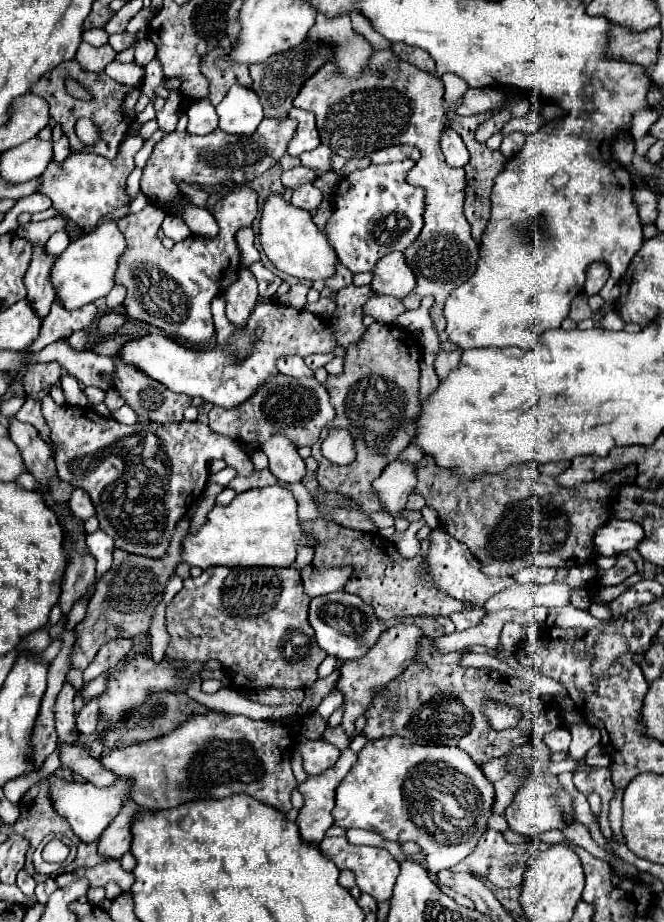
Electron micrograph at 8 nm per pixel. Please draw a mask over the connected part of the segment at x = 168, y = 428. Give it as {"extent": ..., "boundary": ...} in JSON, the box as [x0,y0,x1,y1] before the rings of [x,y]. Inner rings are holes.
{"extent":[41,394,253,558],"boundary":[[[47,394],[41,400],[43,418],[51,428],[51,440],[57,446],[57,474],[61,480],[69,482],[73,488],[83,488],[97,508],[99,526],[107,532],[115,548],[125,550],[129,554],[161,558],[167,554],[169,542],[173,538],[177,522],[187,514],[187,510],[197,502],[203,494],[209,480],[209,462],[213,458],[223,458],[229,466],[237,468],[241,476],[249,476],[253,472],[253,464],[247,452],[241,450],[237,440],[229,440],[229,436],[217,436],[207,424],[201,422],[173,422],[173,424],[131,424],[125,426],[113,418],[99,416],[91,408],[79,406],[59,406]]]}

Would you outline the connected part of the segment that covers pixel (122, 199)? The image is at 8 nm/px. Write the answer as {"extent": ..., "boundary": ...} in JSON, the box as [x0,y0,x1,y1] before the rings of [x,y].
{"extent":[37,136,143,230],"boundary":[[[127,136],[121,142],[121,148],[117,152],[119,156],[115,156],[113,160],[91,152],[71,152],[61,164],[51,160],[47,170],[41,174],[41,184],[37,192],[45,194],[53,202],[53,208],[57,212],[73,220],[77,226],[91,230],[105,214],[131,204],[131,198],[125,190],[125,180],[135,168],[133,156],[141,150],[141,146],[143,146],[141,136]]]}

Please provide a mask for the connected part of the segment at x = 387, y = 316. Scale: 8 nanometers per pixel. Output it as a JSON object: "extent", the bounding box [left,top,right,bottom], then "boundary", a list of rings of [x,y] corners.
{"extent":[365,294,407,324],"boundary":[[[377,294],[375,298],[369,300],[369,304],[365,304],[365,312],[369,316],[373,316],[377,322],[381,324],[393,324],[395,318],[399,314],[403,314],[407,308],[393,296],[381,296]]]}

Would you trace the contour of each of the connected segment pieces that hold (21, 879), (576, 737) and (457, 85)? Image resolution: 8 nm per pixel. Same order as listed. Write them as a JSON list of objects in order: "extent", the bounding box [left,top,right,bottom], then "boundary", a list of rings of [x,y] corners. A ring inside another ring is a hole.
[{"extent":[17,870,35,898],"boundary":[[[21,870],[21,872],[17,874],[17,886],[21,888],[21,892],[23,892],[27,898],[33,898],[33,896],[35,896],[35,880],[33,880],[25,870]]]},{"extent":[569,722,599,760],"boundary":[[[577,722],[577,724],[569,726],[569,732],[573,736],[571,746],[569,746],[569,756],[573,760],[583,760],[583,756],[587,754],[589,748],[599,746],[599,730],[587,722]]]},{"extent":[441,74,469,108],"boundary":[[[445,74],[441,80],[445,84],[445,100],[447,100],[445,106],[451,108],[451,104],[455,104],[459,100],[459,96],[463,96],[467,92],[469,86],[465,84],[465,80],[461,80],[461,78],[453,76],[453,74]]]}]

